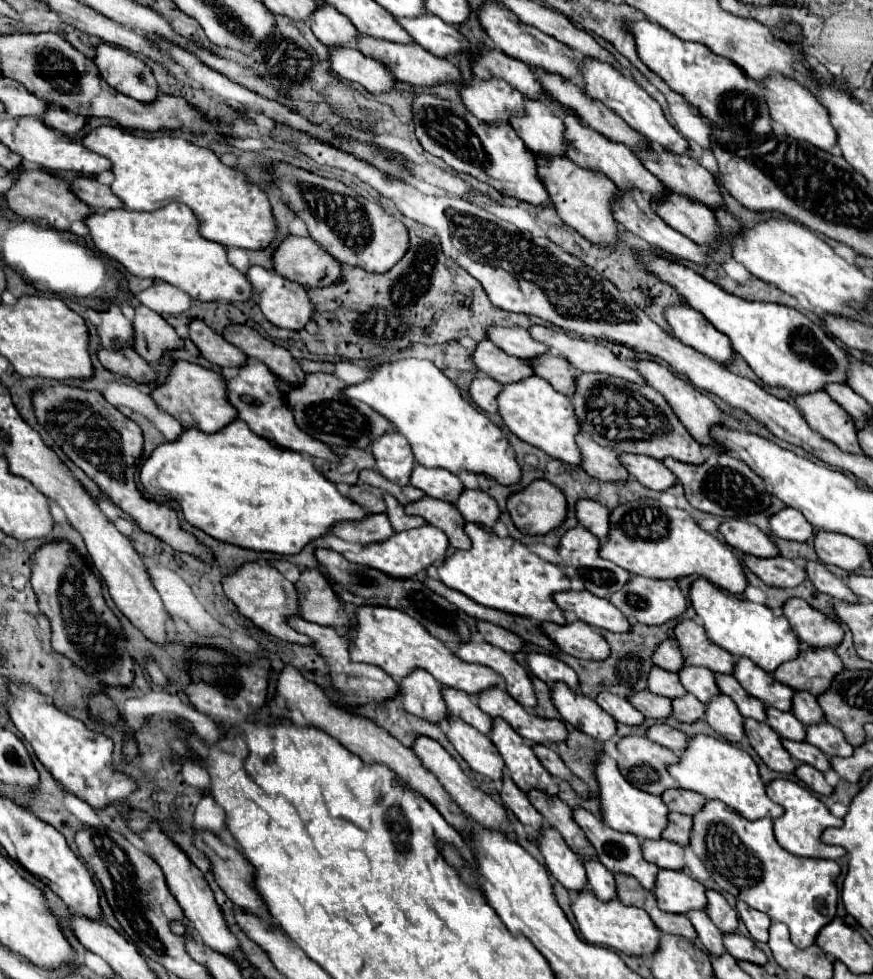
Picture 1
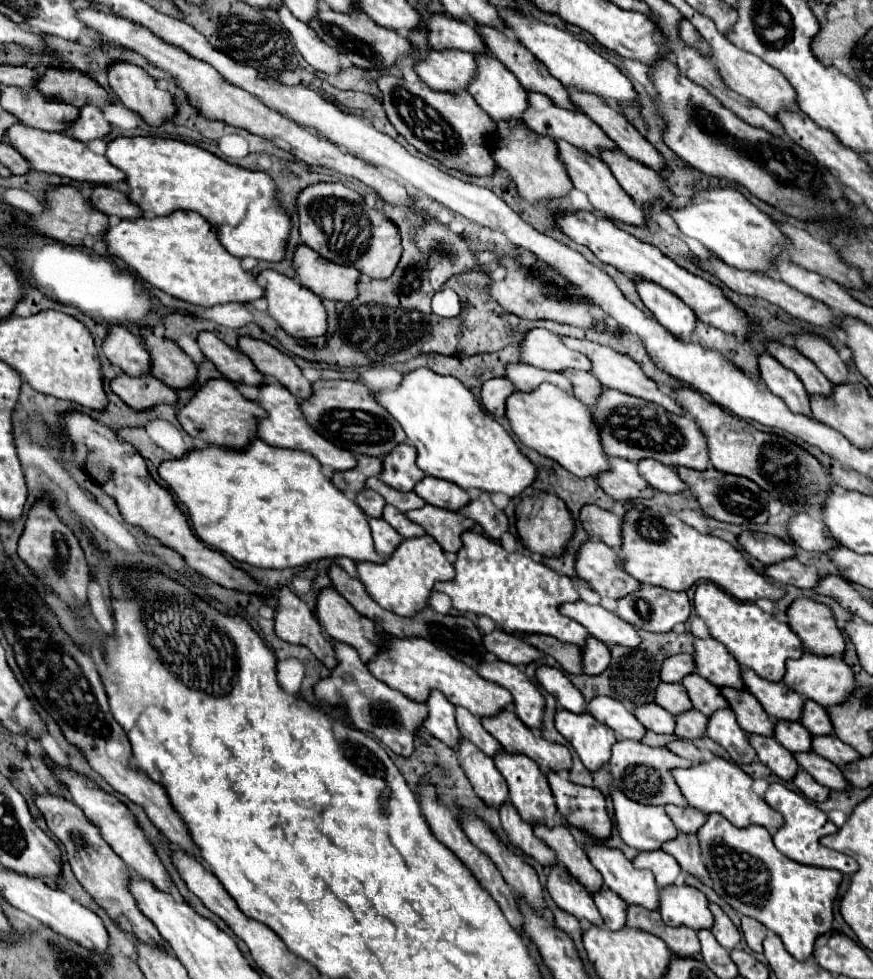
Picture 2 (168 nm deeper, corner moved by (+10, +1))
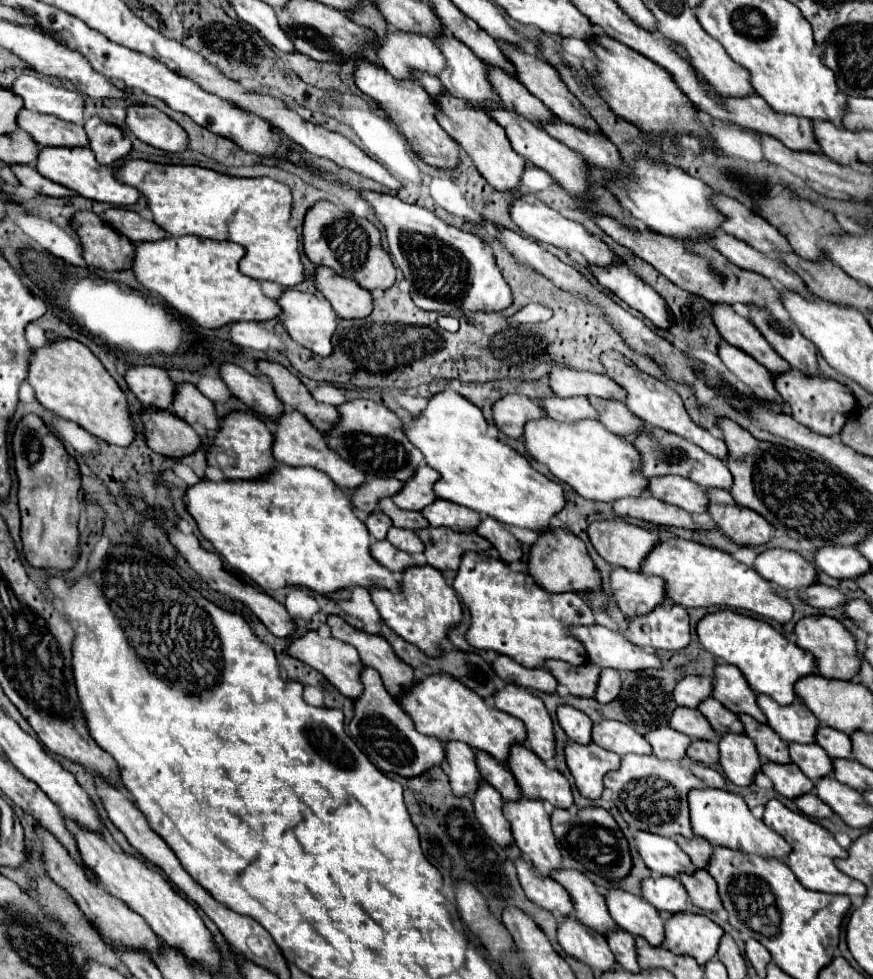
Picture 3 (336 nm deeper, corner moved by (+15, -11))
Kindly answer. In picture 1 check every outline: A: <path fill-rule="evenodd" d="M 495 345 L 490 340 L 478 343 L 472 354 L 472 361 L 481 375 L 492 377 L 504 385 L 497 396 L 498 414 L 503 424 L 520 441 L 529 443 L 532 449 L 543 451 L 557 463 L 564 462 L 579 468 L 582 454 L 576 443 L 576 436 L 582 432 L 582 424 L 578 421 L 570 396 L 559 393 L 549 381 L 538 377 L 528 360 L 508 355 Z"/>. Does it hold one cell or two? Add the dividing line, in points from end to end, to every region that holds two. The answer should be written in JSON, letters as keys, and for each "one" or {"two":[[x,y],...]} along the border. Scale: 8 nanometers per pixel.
{"A":{"two":[[535,374],[519,380],[504,386]]}}

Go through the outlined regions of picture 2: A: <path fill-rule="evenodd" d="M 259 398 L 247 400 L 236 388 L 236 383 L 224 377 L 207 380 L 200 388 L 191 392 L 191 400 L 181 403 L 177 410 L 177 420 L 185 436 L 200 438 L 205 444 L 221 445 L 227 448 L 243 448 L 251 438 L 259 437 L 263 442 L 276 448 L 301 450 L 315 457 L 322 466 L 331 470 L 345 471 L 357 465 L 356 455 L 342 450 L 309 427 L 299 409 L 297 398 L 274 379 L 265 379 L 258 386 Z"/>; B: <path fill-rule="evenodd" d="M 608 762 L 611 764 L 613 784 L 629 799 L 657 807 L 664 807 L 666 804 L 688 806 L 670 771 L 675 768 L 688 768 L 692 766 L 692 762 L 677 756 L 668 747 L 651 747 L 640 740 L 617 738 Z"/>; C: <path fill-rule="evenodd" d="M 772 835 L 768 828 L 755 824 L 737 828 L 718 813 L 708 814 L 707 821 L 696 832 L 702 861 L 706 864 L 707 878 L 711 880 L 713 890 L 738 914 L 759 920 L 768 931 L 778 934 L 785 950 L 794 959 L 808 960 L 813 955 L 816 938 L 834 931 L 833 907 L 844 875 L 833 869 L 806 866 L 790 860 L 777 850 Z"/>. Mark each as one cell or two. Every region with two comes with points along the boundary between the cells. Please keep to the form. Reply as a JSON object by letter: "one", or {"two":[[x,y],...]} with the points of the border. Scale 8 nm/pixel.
{"A":{"two":[[251,402],[256,403],[265,413],[256,421],[256,436]]},"B":"one","C":"one"}

